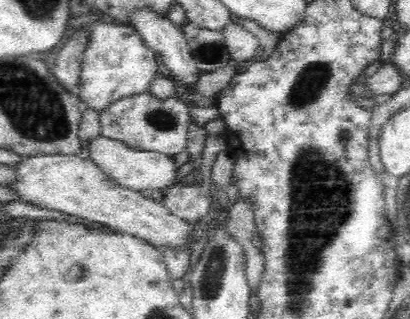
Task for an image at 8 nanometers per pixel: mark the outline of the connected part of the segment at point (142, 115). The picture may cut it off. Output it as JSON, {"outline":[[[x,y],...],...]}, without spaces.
{"outline":[[[146,90],[132,96],[120,97],[98,113],[101,136],[119,140],[128,148],[167,155],[178,154],[187,148],[190,108],[176,96],[160,99]]]}

